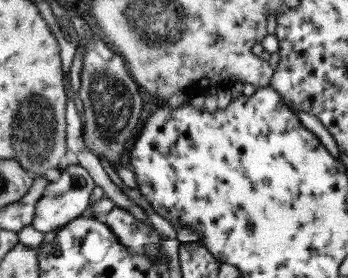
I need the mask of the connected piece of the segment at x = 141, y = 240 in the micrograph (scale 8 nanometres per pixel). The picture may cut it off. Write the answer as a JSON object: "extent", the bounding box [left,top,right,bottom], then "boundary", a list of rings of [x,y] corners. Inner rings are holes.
{"extent":[104,207,160,254],"boundary":[[[116,207],[104,221],[131,252],[146,254],[144,250],[146,243],[160,243],[160,235],[152,228],[152,225],[148,226],[148,224],[137,221],[134,215],[126,209]]]}

